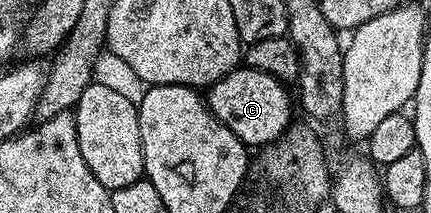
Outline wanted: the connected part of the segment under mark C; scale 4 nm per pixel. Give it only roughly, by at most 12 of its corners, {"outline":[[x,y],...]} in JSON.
{"outline":[[239,67],[205,90],[206,106],[245,145],[291,128],[291,90]]}

